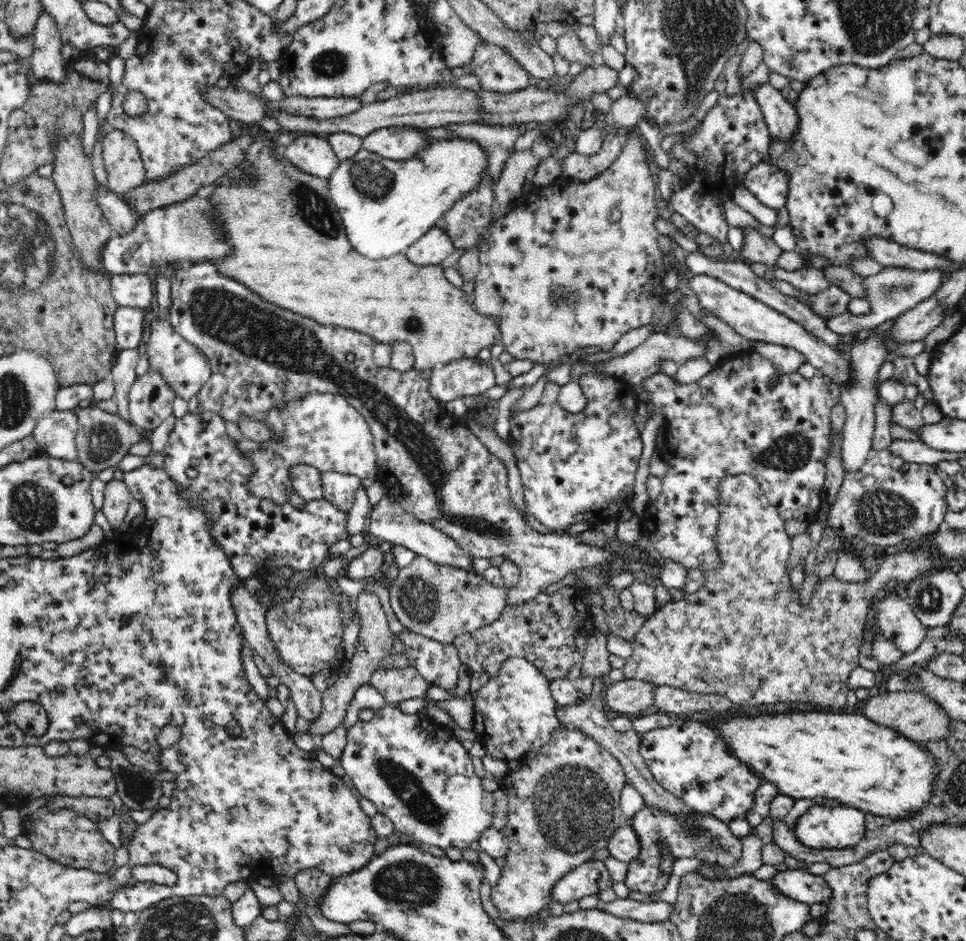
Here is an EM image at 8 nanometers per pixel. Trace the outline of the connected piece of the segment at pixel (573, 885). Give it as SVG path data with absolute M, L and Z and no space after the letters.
M588 860L564 874L552 888L552 901L564 905L585 896L598 895L612 884L602 860Z

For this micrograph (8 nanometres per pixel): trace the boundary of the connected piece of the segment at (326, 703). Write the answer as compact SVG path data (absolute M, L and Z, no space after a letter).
M363 590L357 597L356 610L359 616L360 632L356 651L350 661L350 667L347 672L338 674L338 680L322 692L323 707L321 713L313 723L310 723L308 733L325 735L344 724L347 706L350 704L356 690L364 684L371 683L372 673L382 667L382 660L385 660L393 649L398 648L394 643L394 639L392 639L393 633L388 627L386 614L376 593Z

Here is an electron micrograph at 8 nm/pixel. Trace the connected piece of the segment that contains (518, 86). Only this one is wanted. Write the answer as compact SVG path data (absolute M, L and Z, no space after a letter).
M481 39L478 46L479 48L474 52L471 62L465 65L464 68L471 70L471 73L477 76L482 89L497 93L509 93L524 90L532 84L531 76L520 65L520 62L516 61L516 58L512 57L512 55L508 55L496 43L492 44L487 40Z

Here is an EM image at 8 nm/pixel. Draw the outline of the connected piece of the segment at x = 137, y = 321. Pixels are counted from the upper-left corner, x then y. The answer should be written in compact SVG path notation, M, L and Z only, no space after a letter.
M117 307L113 314L113 332L118 351L140 346L144 336L144 322L146 309Z

